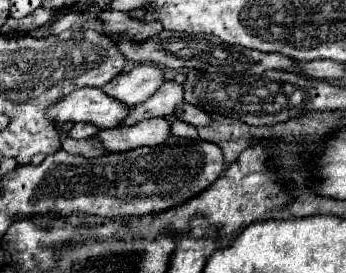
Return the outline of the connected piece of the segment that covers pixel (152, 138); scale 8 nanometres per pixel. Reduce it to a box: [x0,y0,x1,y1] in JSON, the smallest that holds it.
[98,117,170,153]

